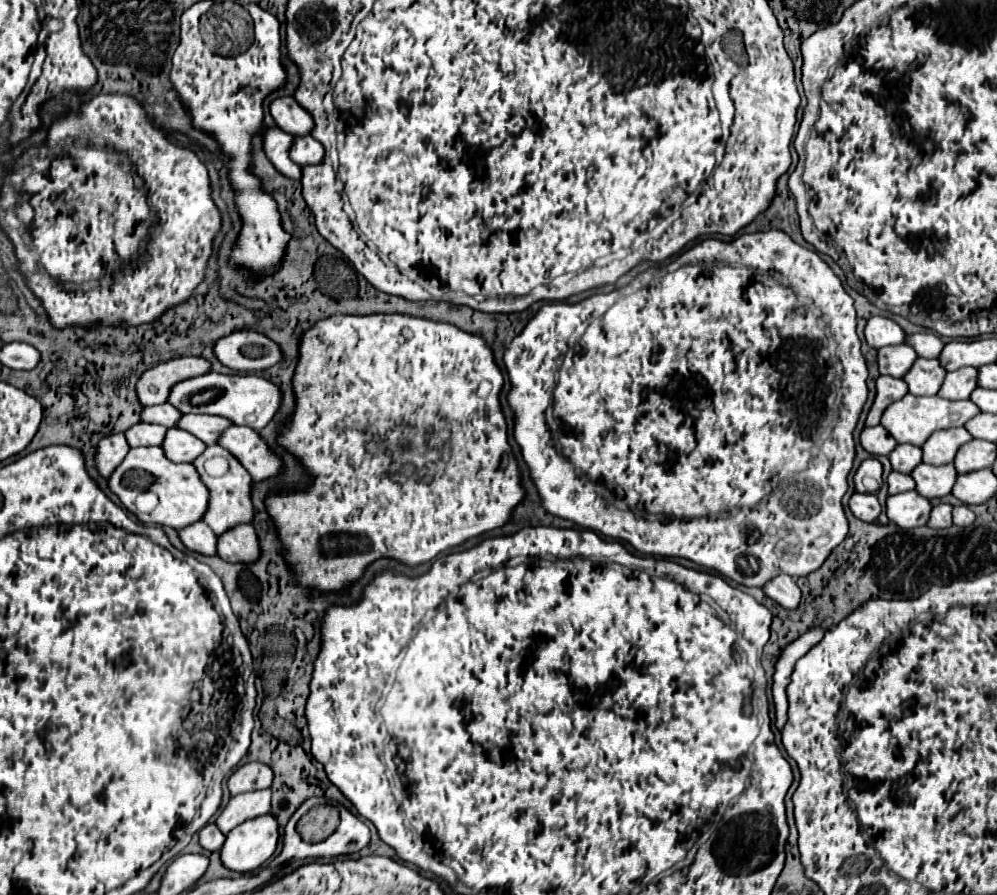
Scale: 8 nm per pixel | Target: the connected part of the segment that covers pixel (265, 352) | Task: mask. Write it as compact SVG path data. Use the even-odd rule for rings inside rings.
M234 331L214 345L216 357L234 371L264 371L282 361L282 349L258 331Z

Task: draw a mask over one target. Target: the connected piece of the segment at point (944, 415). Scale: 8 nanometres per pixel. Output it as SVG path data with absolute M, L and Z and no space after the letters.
M904 395L900 401L894 401L882 415L882 425L890 431L890 435L898 443L910 443L922 447L926 439L940 429L950 429L950 427L964 427L968 419L978 415L978 407L968 399L968 401L948 401L938 395L934 397L916 397L916 395Z

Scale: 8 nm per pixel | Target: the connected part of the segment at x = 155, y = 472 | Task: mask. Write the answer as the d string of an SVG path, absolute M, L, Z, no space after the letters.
M136 447L130 449L122 465L110 475L108 487L120 497L126 509L134 513L134 501L142 491L154 491L160 497L158 507L152 513L144 513L138 517L146 525L168 525L174 529L188 527L190 523L202 521L202 515L206 515L206 507L210 505L210 491L202 483L198 471L192 467L192 463L174 463L170 461L162 447Z

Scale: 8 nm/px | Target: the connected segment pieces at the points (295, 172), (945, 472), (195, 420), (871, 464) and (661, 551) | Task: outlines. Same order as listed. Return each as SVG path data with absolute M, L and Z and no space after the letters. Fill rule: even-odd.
M280 127L264 129L264 151L266 151L266 157L272 161L272 165L278 171L282 171L282 175L286 175L288 179L302 179L300 177L302 167L290 159L292 141L294 137L282 131Z
M920 463L910 475L916 481L916 491L920 495L924 495L926 499L948 495L952 491L956 479L958 479L958 473L952 467L952 463L950 465L940 465L940 467Z
M184 415L178 423L180 429L186 429L188 433L196 435L206 445L216 445L218 435L222 435L222 431L226 431L226 427L230 425L232 423L228 419L216 415Z
M876 457L862 461L854 475L858 493L878 493L882 487L882 463Z
M770 229L770 231L756 231L756 233L744 233L732 241L720 241L720 239L706 239L698 245L692 246L690 249L681 253L675 261L671 261L665 267L661 266L656 269L653 265L649 267L643 273L637 275L628 285L623 288L615 288L611 293L595 293L592 297L580 301L580 303L565 303L555 302L546 303L542 305L534 317L526 323L526 327L522 329L520 335L516 335L506 351L504 351L504 365L506 365L506 371L508 371L508 379L510 379L510 391L508 391L508 403L514 411L514 439L516 443L520 445L520 451L522 451L522 457L528 465L528 471L530 471L530 479L532 483L536 485L538 489L538 495L540 495L540 501L542 501L542 507L556 515L556 517L562 517L562 519L570 519L574 521L578 527L582 529L592 529L596 533L602 533L604 537L610 537L610 539L620 539L620 541L626 541L630 543L636 551L644 553L644 555L660 555L660 557L684 557L684 559L690 559L702 567L708 567L708 569L714 569L718 573L722 573L724 577L740 583L740 585L746 585L746 587L764 587L770 579L774 579L776 575L780 573L788 573L792 577L806 577L808 573L816 571L830 555L830 551L834 547L838 547L846 535L848 535L848 519L844 515L844 507L842 507L842 497L844 493L848 491L848 473L852 469L852 463L854 463L854 457L856 457L856 449L854 449L854 429L858 423L860 414L864 407L864 404L868 397L867 379L869 376L866 375L868 371L867 363L864 365L864 369L860 367L860 371L856 373L854 371L854 331L856 331L857 323L854 323L854 315L856 311L854 308L854 299L844 291L842 287L842 281L834 275L834 271L818 257L816 251L810 251L806 247L800 247L798 243L794 243L790 239L790 235L786 235L784 231L778 231L778 229ZM784 275L790 277L790 285L785 282ZM552 403L552 415L554 419L558 421L558 431L554 433L554 441L550 439L550 431L548 431L548 425L545 422L545 410ZM818 423L822 423L822 441L820 441L820 455L817 455L816 449L814 449L814 431L818 431ZM808 467L808 481L798 481L798 487L796 487L796 475L800 475L802 471L806 471ZM808 487L808 501L804 501L804 489ZM812 487L818 487L822 491L820 495L820 501L818 501L818 511L812 513Z

